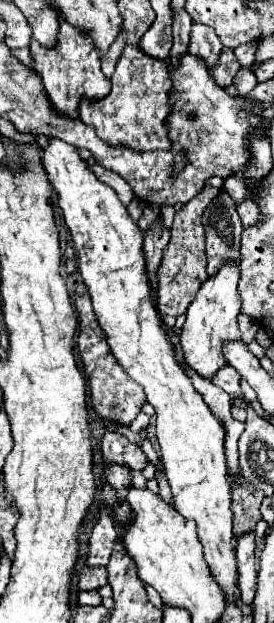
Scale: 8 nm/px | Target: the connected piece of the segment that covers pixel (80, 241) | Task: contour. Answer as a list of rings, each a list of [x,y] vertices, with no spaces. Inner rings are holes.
[[[48,136],[48,146],[44,148],[44,168],[50,176],[50,182],[58,194],[58,206],[62,208],[64,222],[72,234],[72,242],[78,254],[78,268],[84,278],[84,284],[88,286],[92,306],[98,318],[100,328],[106,334],[108,346],[118,360],[118,364],[126,370],[126,374],[138,382],[148,402],[156,408],[156,436],[160,444],[160,458],[164,464],[164,472],[168,476],[174,508],[184,516],[192,518],[198,526],[198,538],[204,546],[204,558],[208,562],[208,568],[218,582],[218,586],[226,594],[228,604],[236,604],[238,600],[238,566],[236,566],[236,538],[232,530],[232,510],[230,510],[230,482],[224,462],[224,430],[222,424],[210,414],[210,408],[204,404],[202,396],[194,390],[190,378],[184,374],[180,364],[174,360],[172,344],[168,342],[162,326],[160,316],[154,308],[154,302],[150,300],[150,284],[144,272],[144,254],[142,254],[142,238],[138,224],[132,222],[128,216],[128,210],[118,200],[118,194],[100,182],[94,172],[90,170],[88,162],[80,158],[80,152],[76,146],[66,144],[58,138]]]

